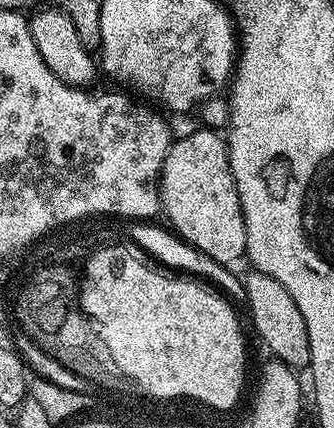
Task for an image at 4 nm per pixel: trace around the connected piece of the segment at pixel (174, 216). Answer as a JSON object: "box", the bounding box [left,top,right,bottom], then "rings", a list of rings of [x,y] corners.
{"box":[159,128,247,267],"rings":[[[199,128],[191,136],[176,139],[165,158],[159,185],[164,217],[169,217],[168,225],[180,237],[227,267],[246,257],[247,228],[241,197],[235,176],[231,176],[226,139],[218,131]]]}

